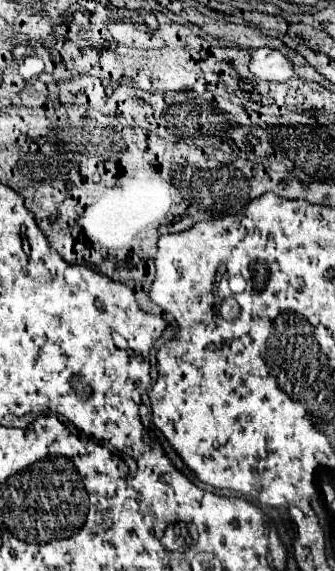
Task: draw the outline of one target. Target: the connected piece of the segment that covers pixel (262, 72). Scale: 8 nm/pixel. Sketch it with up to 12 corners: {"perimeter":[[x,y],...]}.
{"perimeter":[[268,47],[250,53],[248,69],[256,79],[286,81],[290,61]]}

